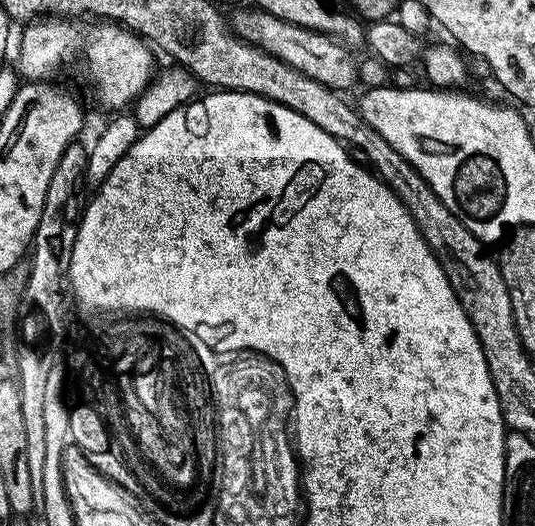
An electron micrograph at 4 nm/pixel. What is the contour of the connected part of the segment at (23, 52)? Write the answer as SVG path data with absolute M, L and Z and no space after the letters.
M43 17L27 22L23 26L26 28L22 31L22 40L18 43L17 74L26 81L42 81L54 77L73 57L82 39L86 71L90 74L90 83L94 86L94 95L99 105L107 107L110 113L129 108L156 74L155 52L151 44L141 35L135 35L127 27L113 21L90 21L87 27L74 27L74 23L75 20L70 17Z

